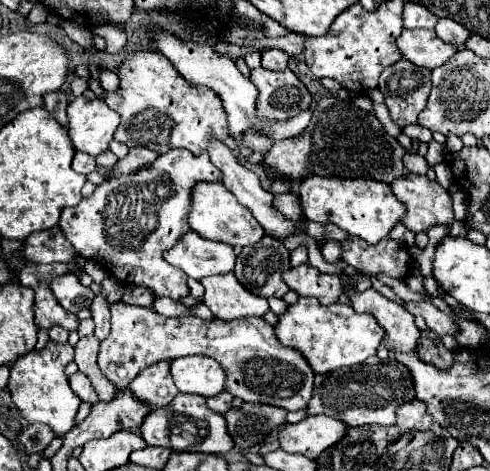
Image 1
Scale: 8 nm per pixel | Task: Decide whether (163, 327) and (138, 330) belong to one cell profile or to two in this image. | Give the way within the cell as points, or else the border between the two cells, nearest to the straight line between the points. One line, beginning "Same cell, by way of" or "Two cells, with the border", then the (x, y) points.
Same cell, by way of (150, 330)

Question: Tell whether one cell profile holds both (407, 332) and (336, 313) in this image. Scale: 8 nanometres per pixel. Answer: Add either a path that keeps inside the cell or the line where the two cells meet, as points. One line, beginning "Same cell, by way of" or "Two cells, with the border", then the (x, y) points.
Two cells, with the border (350, 305), (358, 314), (371, 314), (384, 329), (385, 336), (378, 348), (377, 355)

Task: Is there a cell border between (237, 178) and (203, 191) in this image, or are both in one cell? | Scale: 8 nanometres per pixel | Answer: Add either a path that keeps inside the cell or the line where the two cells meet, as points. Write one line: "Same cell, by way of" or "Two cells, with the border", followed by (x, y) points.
Two cells, with the border (221, 181), (229, 190), (229, 193), (232, 193), (233, 197), (236, 197), (241, 205), (250, 210), (252, 216), (262, 225), (265, 232)

